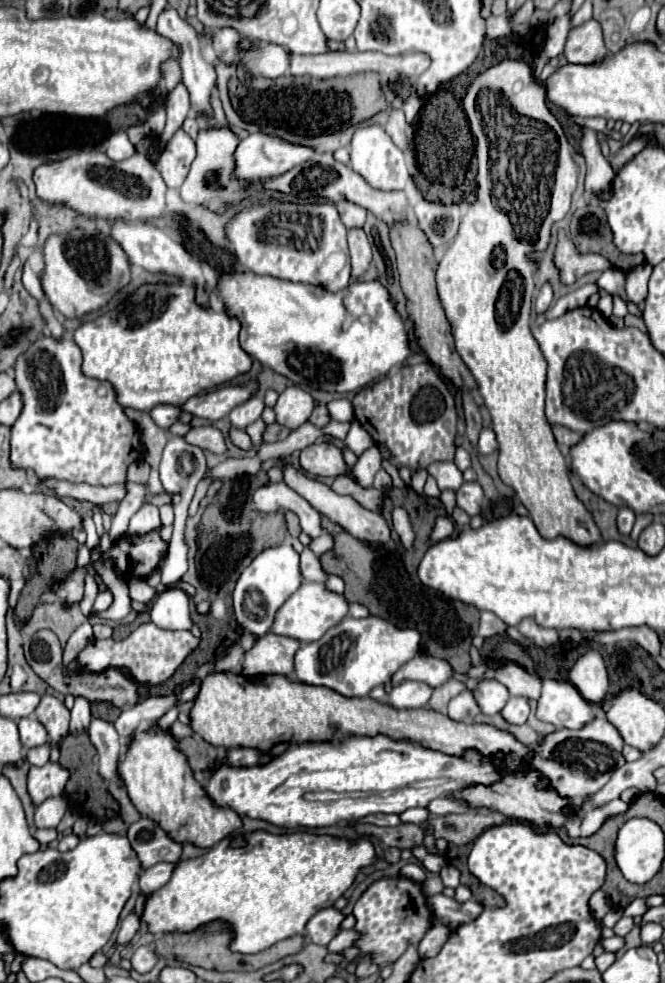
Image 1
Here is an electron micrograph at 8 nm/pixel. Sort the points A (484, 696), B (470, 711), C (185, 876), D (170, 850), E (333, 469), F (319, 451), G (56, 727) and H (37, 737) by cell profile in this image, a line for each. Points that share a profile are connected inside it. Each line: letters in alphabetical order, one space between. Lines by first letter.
A
B
C
D
E F
G
H

